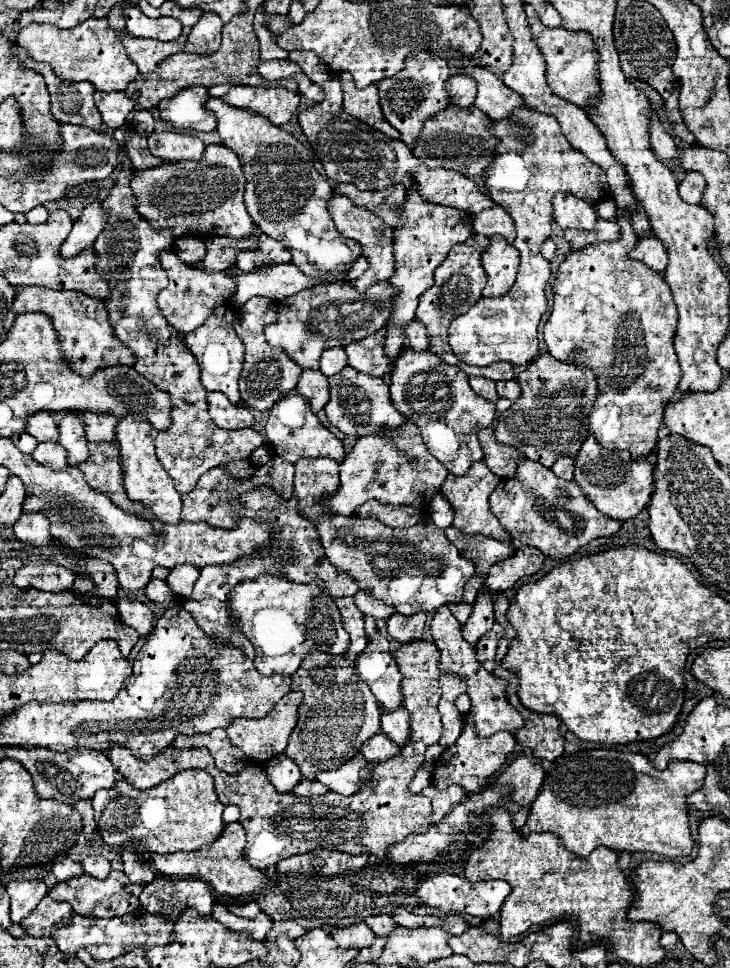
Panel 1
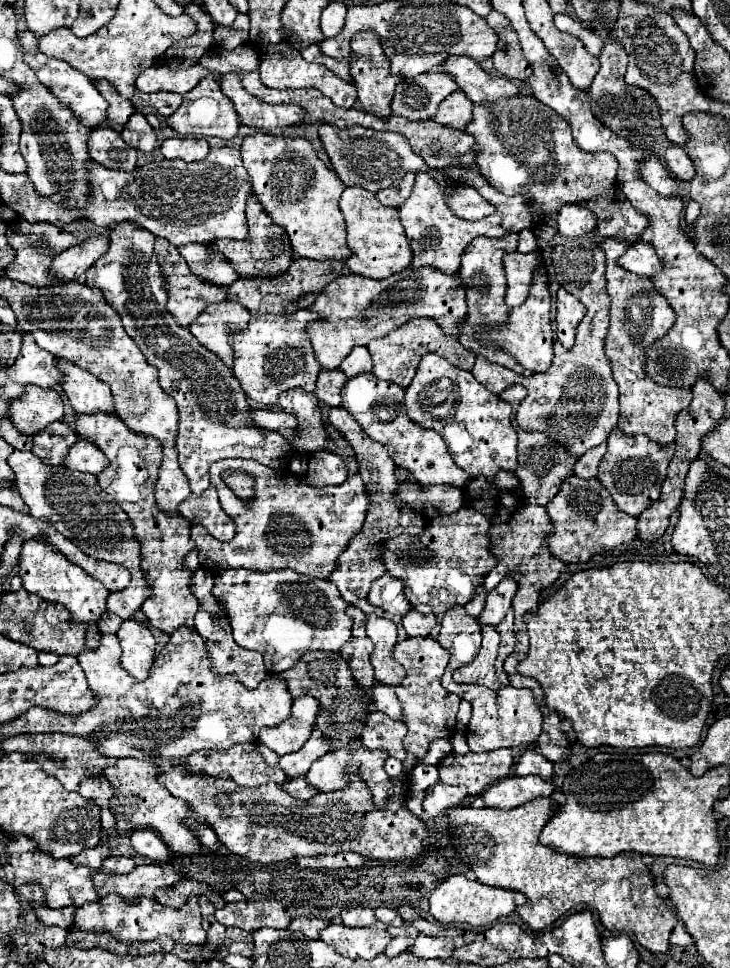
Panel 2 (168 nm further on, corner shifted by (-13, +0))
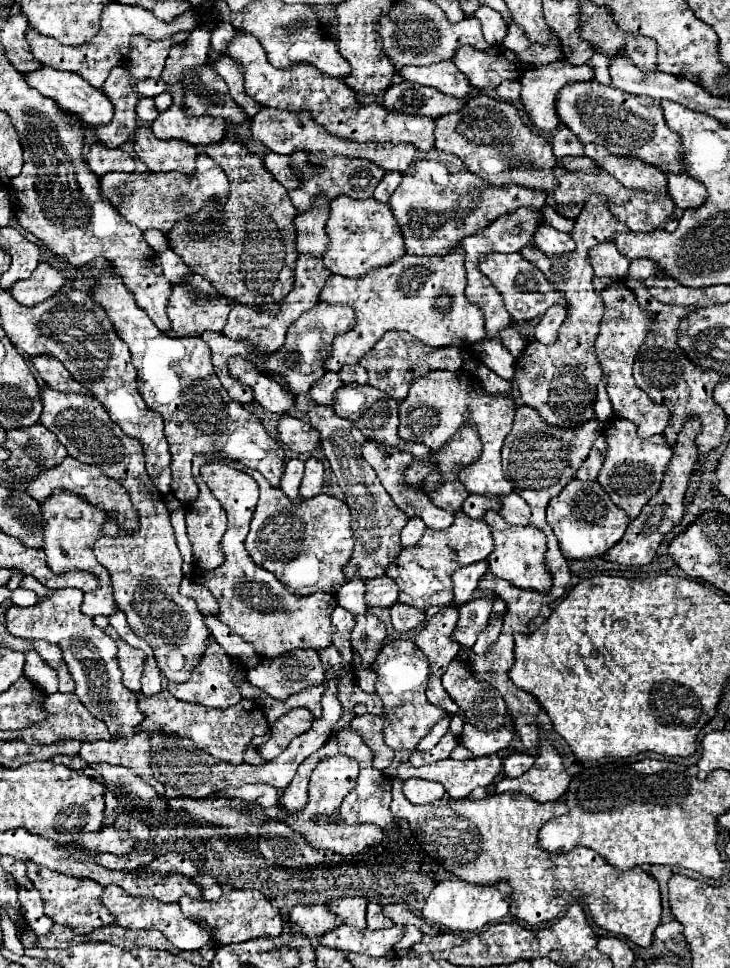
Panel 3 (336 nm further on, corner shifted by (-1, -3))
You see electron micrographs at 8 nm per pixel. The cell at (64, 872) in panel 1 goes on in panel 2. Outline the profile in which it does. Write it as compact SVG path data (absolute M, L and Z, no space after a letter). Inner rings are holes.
M101 841L97 847L87 847L83 849L77 857L71 857L75 865L87 865L89 869L101 869L103 861L111 855L111 843Z

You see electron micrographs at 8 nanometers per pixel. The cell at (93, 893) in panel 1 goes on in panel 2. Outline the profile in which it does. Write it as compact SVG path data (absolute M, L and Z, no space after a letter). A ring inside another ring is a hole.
M167 863L167 865L139 865L133 869L133 873L117 875L107 871L91 871L95 889L101 897L109 893L121 895L125 901L133 903L139 897L155 899L155 889L169 887L171 883L181 879L181 873Z

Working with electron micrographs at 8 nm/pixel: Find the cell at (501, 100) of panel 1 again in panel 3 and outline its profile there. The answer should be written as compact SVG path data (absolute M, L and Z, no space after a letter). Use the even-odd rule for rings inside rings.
M453 60L437 62L431 66L405 66L399 70L399 74L409 82L437 88L443 94L449 94L455 98L465 98L475 90L475 86L471 86L465 74L461 74L457 66L453 66Z

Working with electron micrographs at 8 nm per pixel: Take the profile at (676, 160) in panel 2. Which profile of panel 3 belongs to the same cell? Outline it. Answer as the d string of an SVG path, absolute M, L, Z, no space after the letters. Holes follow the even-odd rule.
M667 172L667 182L669 182L669 196L681 210L697 208L697 204L701 204L707 198L705 186L693 180L687 172Z

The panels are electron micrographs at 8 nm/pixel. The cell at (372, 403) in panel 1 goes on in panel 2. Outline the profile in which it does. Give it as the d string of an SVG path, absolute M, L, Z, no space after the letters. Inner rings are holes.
M361 373L357 377L347 379L341 393L343 393L341 407L347 409L361 427L365 427L365 433L371 439L379 441L389 451L389 457L395 461L395 465L405 467L409 473L415 475L419 483L453 485L459 489L465 487L465 483L469 483L471 477L465 475L465 471L461 471L453 463L441 435L437 435L435 431L417 427L415 423L409 421L405 411L405 389L389 381L381 381L373 373Z

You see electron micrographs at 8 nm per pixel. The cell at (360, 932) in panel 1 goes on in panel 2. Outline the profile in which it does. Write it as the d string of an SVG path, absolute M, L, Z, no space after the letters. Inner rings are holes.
M353 907L341 911L341 921L347 927L377 927L377 919L373 915L373 909L369 907Z

